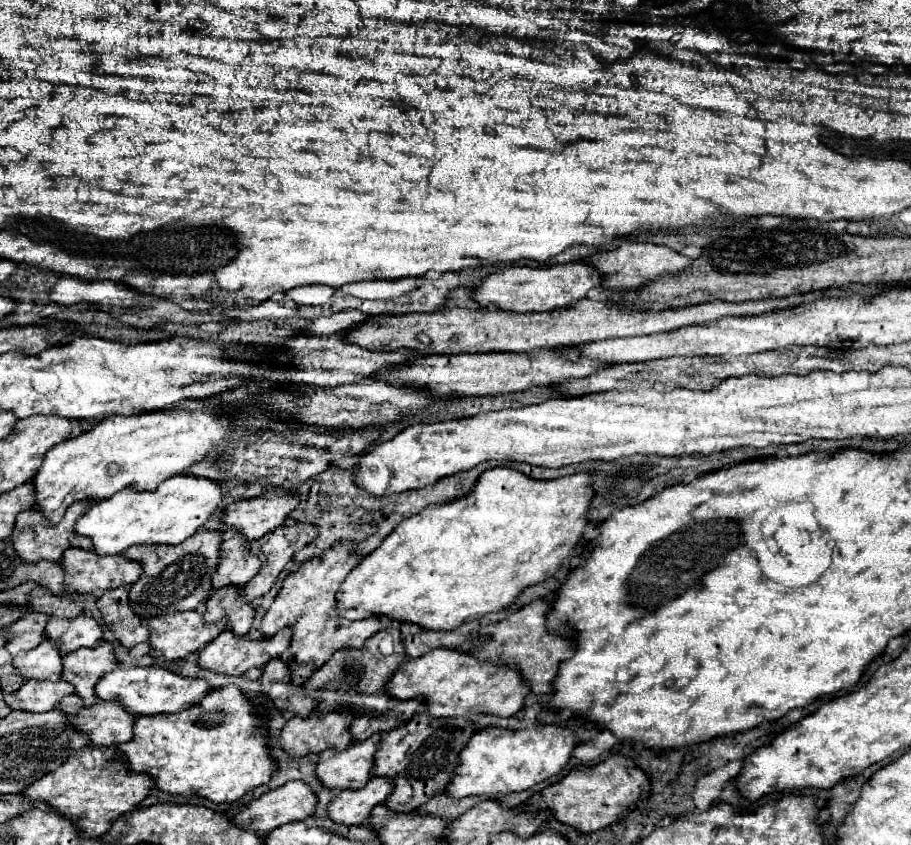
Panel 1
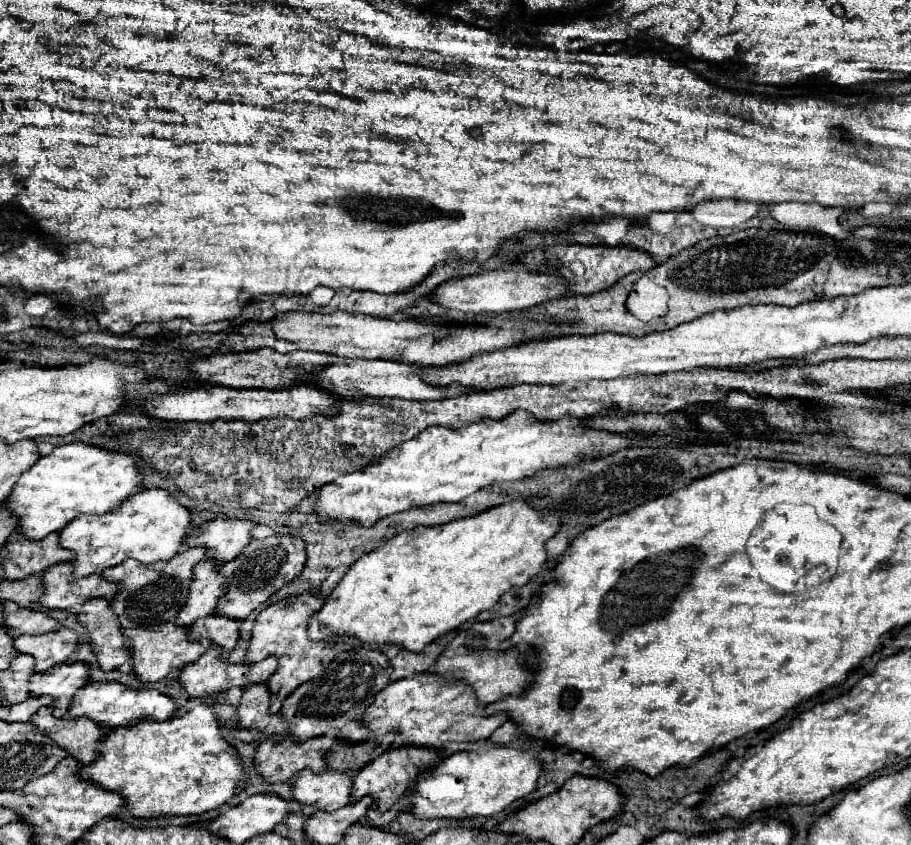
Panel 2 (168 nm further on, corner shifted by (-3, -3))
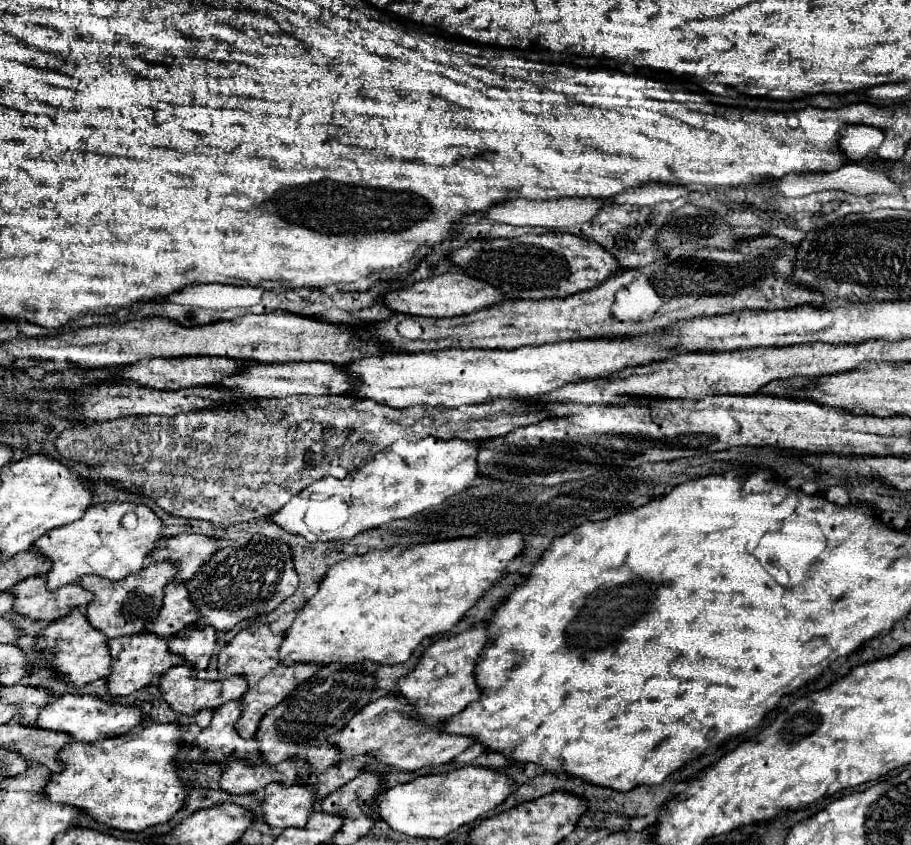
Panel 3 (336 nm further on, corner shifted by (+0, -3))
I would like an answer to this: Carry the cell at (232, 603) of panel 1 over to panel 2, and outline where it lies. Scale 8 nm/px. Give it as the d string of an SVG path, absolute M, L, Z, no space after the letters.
M208 615L196 623L192 623L192 635L196 639L208 639L220 647L224 647L228 653L236 647L240 639L240 619L230 619L230 617L218 617L218 615Z

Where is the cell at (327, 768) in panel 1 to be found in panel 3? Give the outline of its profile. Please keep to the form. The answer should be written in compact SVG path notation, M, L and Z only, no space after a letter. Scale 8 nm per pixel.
M269 783L265 787L263 821L275 829L303 827L305 819L315 807L315 791L305 785L283 787L279 783Z

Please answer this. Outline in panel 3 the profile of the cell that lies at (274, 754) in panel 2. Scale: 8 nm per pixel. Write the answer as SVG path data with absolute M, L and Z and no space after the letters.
M297 759L279 763L279 765L259 765L259 767L245 765L241 761L233 761L221 773L219 787L223 791L227 791L227 793L245 795L245 793L255 793L255 791L263 789L271 781L277 781L277 783L283 783L283 785L291 785L293 781L297 781L295 761Z

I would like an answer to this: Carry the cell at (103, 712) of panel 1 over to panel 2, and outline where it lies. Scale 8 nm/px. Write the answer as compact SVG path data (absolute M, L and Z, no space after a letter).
M42 707L30 721L36 723L44 735L60 743L72 757L76 757L82 765L92 763L98 757L100 743L112 731L110 727L100 727L90 717L76 717L76 719L56 719L52 715L52 707Z

